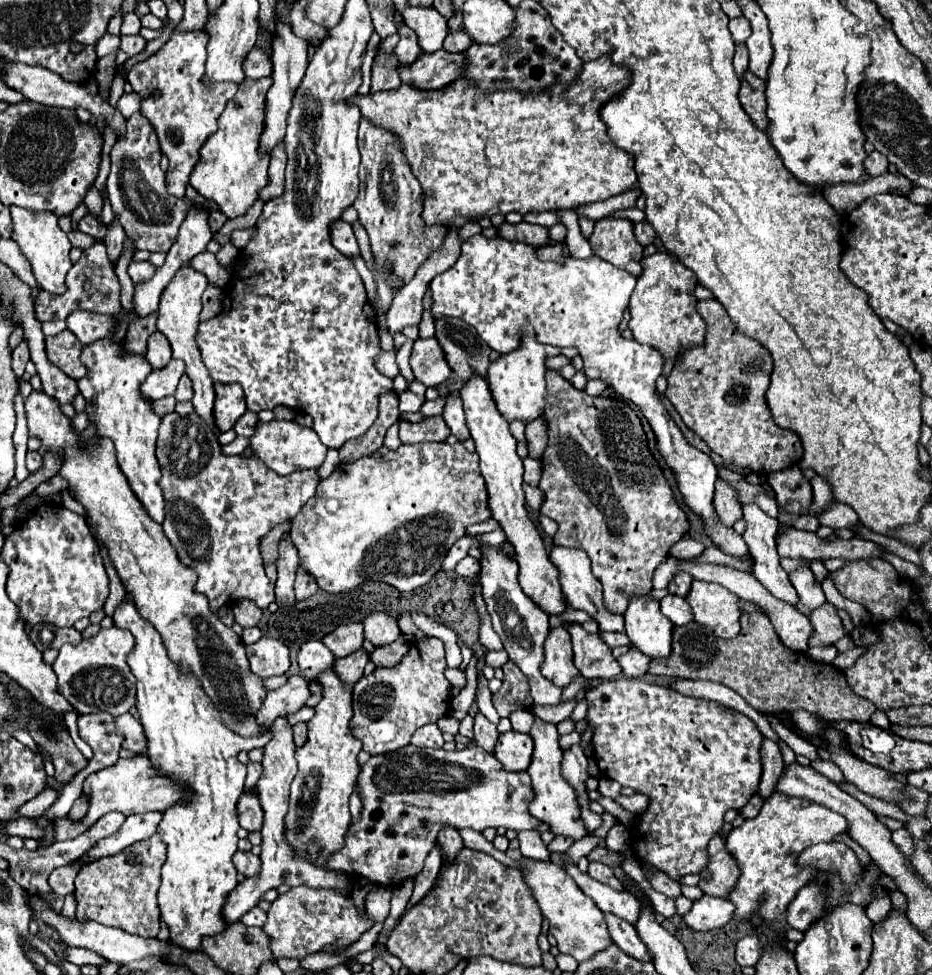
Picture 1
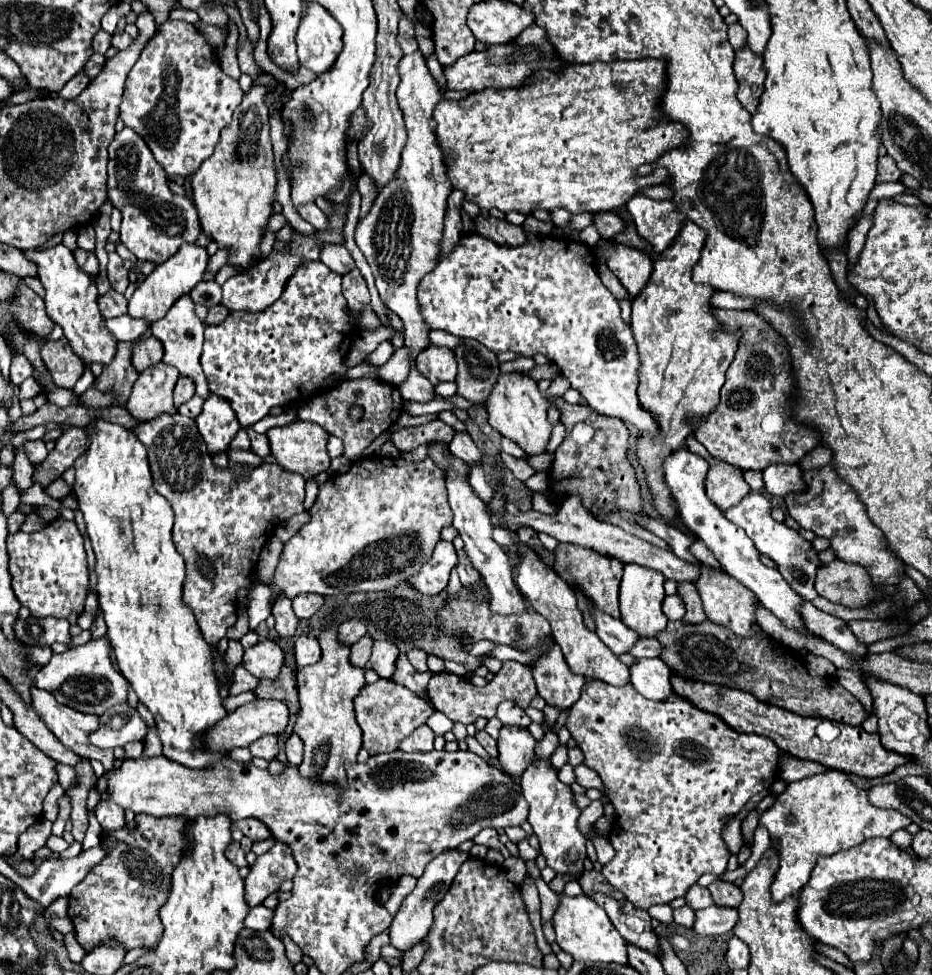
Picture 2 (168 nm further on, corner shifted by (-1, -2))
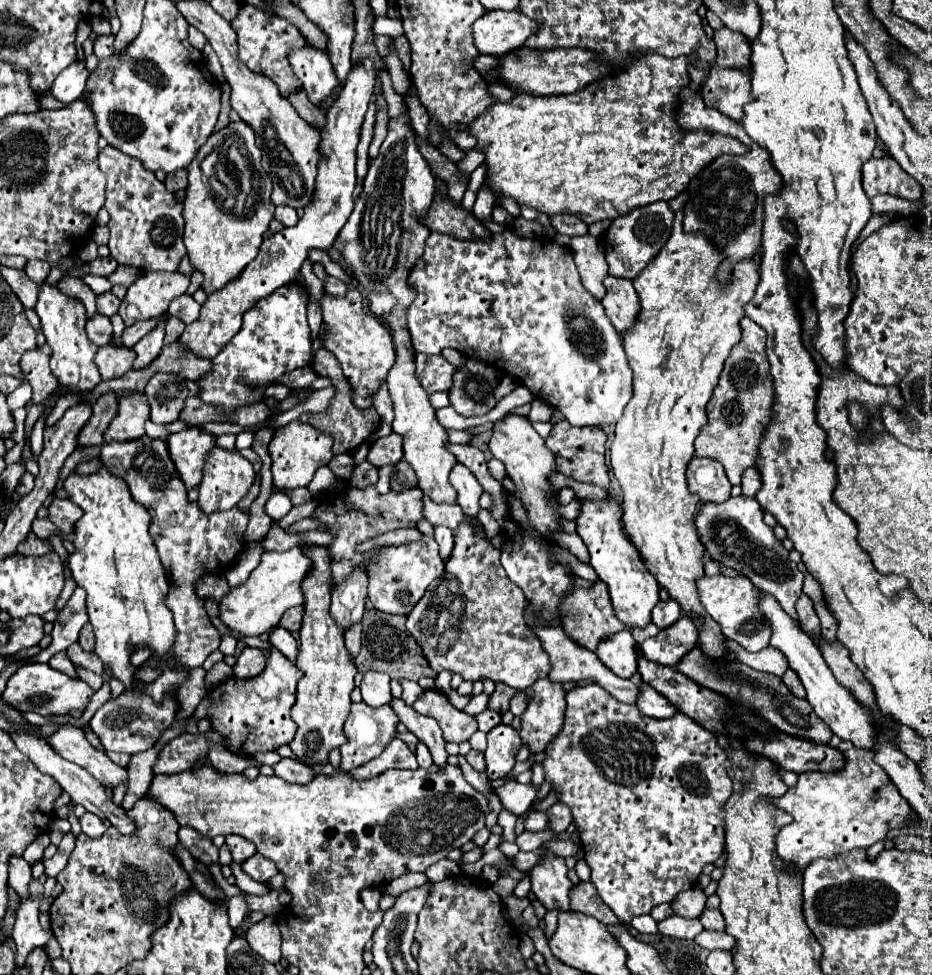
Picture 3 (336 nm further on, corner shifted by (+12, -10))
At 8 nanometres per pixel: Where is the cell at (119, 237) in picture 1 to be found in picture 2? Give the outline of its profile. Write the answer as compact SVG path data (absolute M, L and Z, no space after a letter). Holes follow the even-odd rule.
M117 252L109 254L109 264L107 264L107 276L111 282L111 288L117 290L119 294L123 294L129 286L129 278L127 278L127 270L123 268L123 260Z

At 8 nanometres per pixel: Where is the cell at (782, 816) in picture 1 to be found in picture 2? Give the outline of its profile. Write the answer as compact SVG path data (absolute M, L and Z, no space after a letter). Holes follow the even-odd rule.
M827 770L787 784L785 792L777 796L773 806L759 818L769 834L779 840L779 872L773 882L773 900L781 902L787 896L797 896L797 890L809 880L817 860L821 856L849 850L869 838L889 838L895 830L907 828L911 820L897 810L883 810L869 802L867 790L851 782L849 774L839 770ZM793 814L793 822L789 822Z

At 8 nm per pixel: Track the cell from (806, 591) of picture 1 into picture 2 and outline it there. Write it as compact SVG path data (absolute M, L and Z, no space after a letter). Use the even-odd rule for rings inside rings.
M749 492L737 506L725 510L725 518L745 530L745 534L757 546L757 552L771 558L777 564L777 570L781 572L781 576L789 582L789 586L793 590L797 590L797 594L801 594L805 600L817 598L817 592L813 586L815 572L821 566L817 552L813 550L811 542L801 538L795 530L791 530L783 522L775 522L771 518L771 502L767 496L763 496L759 492Z

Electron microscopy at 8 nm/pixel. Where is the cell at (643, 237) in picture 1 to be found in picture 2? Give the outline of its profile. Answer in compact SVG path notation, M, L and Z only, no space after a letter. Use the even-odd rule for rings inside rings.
M607 212L607 214L595 214L593 216L593 226L601 234L601 238L613 238L617 232L623 230L623 222L617 214Z

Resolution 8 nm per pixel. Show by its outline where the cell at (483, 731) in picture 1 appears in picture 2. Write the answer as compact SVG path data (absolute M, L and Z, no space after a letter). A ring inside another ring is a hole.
M481 730L481 732L477 732L477 736L475 736L477 740L479 740L479 744L489 752L489 756L491 758L497 758L497 742L485 732L485 730Z

